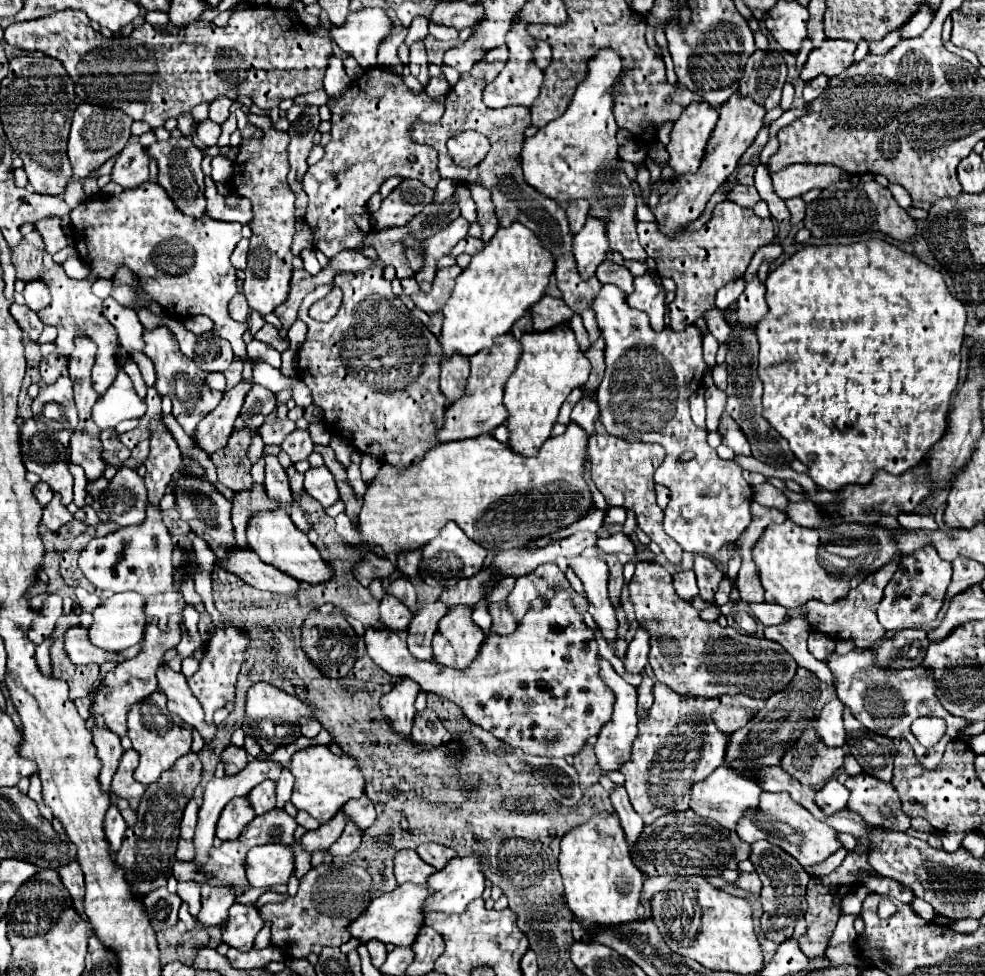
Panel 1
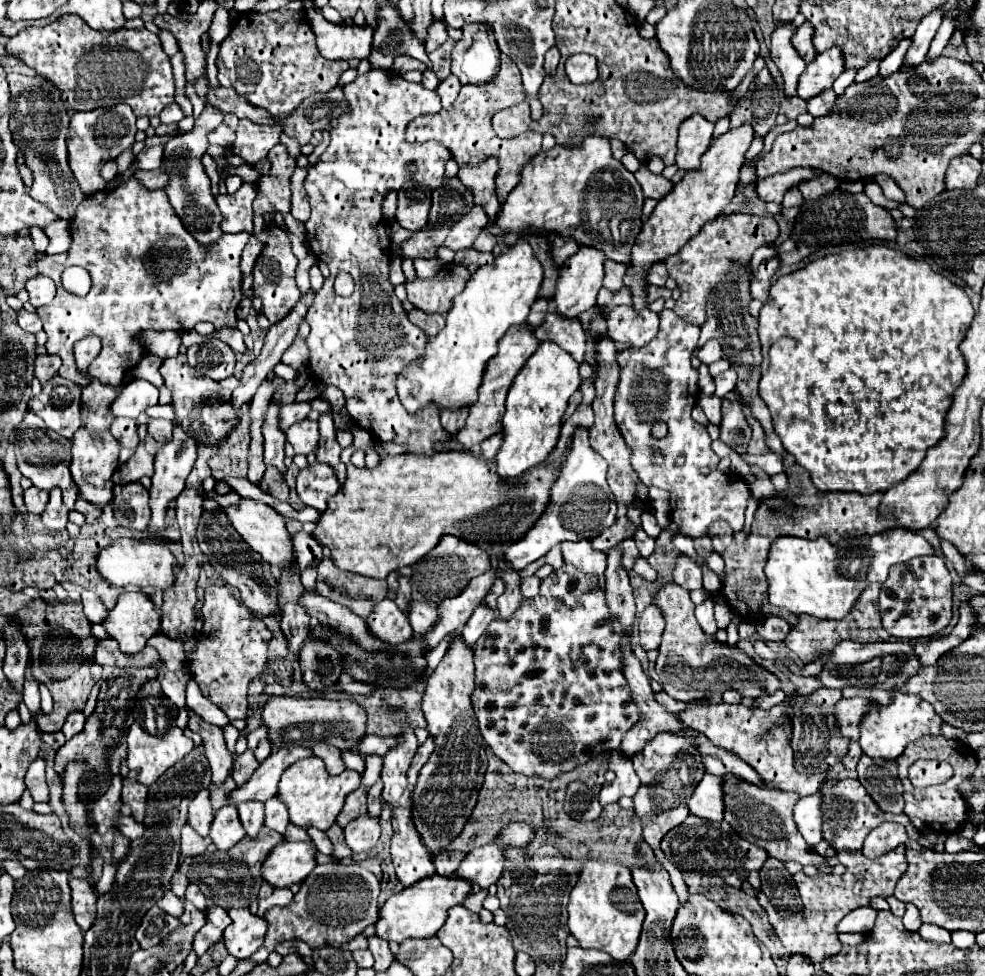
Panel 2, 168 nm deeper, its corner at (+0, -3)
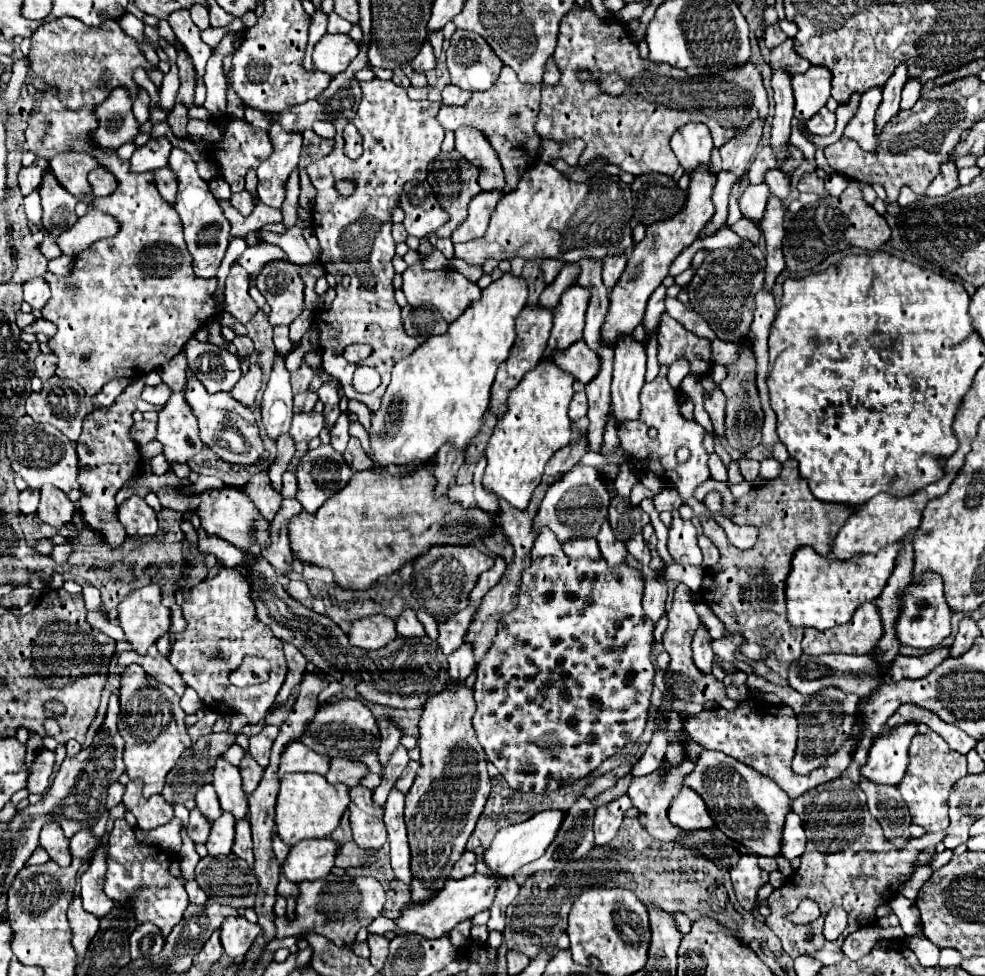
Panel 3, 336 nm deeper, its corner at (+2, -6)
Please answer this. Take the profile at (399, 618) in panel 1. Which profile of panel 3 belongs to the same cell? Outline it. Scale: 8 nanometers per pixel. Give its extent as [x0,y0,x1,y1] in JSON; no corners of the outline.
[347,614,397,650]

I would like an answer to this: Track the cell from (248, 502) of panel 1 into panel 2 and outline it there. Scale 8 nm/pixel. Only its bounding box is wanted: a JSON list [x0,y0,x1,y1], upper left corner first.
[259,467,289,501]

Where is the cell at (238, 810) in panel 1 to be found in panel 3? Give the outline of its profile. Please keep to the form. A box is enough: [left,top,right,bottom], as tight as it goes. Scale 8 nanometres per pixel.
[205,812,235,856]

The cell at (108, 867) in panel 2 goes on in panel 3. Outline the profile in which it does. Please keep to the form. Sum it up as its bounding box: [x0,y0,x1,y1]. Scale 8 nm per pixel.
[81,844,113,918]

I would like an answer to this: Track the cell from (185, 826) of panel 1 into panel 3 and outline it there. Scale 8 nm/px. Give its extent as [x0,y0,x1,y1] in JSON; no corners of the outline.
[195,784,221,822]

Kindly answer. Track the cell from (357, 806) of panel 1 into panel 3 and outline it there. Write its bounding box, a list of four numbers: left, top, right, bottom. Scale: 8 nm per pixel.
[373,746,409,806]

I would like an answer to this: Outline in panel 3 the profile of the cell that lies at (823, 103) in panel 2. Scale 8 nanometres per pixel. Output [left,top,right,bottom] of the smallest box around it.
[805,108,835,136]

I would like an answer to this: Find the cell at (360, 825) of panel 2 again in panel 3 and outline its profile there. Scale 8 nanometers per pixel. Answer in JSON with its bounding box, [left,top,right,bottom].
[349,786,387,850]

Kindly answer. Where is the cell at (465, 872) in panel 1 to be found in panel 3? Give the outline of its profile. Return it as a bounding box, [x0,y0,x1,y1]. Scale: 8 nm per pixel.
[483,810,567,878]

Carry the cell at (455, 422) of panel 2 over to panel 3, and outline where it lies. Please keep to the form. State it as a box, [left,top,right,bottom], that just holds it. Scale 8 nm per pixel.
[433,444,463,496]

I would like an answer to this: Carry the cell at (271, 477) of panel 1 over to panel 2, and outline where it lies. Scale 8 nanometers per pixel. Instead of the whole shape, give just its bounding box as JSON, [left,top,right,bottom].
[263,405,285,473]

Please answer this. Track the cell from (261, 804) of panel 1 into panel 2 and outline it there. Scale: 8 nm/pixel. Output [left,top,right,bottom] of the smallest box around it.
[237,801,265,837]

